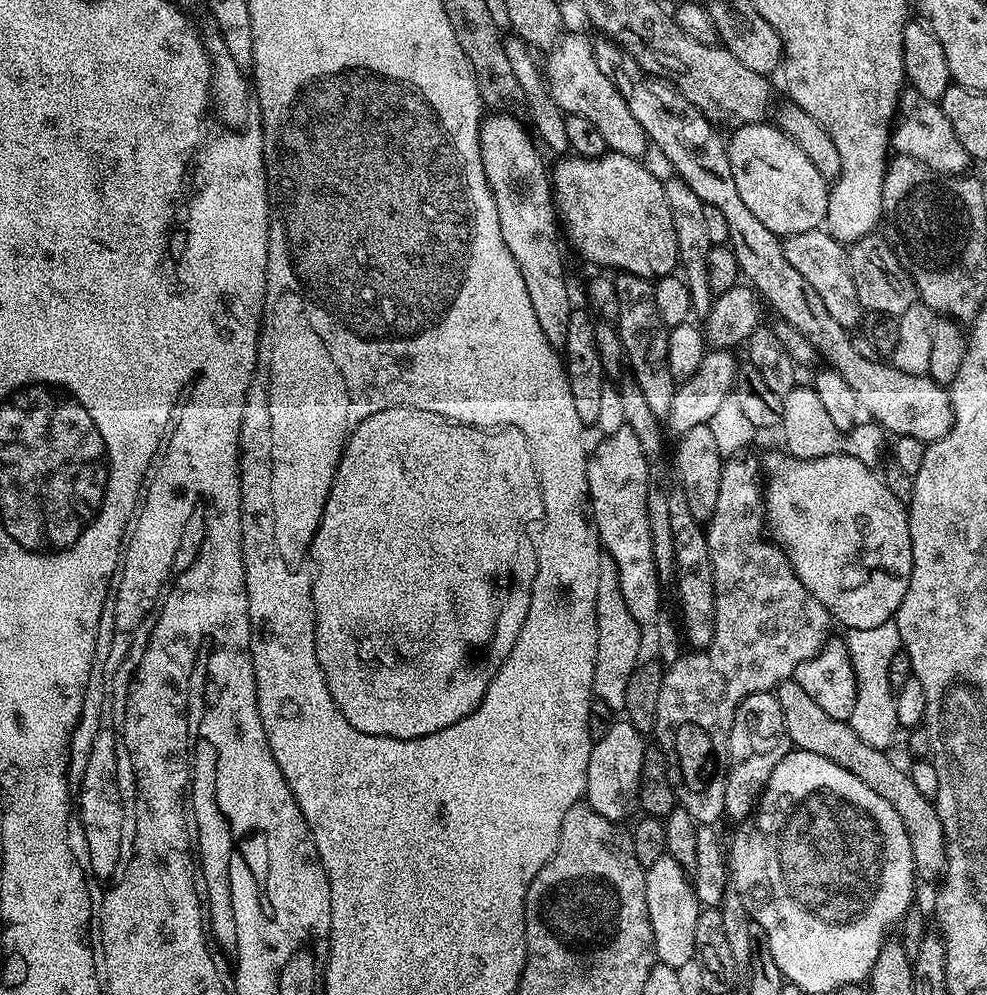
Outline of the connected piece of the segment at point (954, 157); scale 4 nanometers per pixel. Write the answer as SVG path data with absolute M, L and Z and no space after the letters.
M911 90L900 94L900 105L896 107L896 118L892 125L891 147L899 155L914 158L922 162L922 166L930 166L930 170L943 176L959 176L969 171L970 157L966 154L966 146L958 142L958 134L954 134L950 118L942 114L937 101L922 98L922 94Z

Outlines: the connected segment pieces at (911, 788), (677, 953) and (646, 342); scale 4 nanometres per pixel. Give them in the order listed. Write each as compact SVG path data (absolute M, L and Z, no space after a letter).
M795 679L785 680L775 689L774 695L782 706L783 720L786 722L787 736L795 749L806 753L821 754L832 762L837 762L843 769L850 770L861 778L866 786L870 786L886 798L898 811L903 824L910 835L911 849L914 852L914 862L917 875L924 881L936 881L943 875L948 865L948 848L945 846L945 831L937 814L935 803L918 791L911 775L904 771L889 758L889 753L878 750L860 739L852 730L849 721L834 719L814 702L814 698L798 686Z
M664 855L647 868L644 874L646 882L646 910L654 934L656 959L659 963L677 970L684 970L688 963L696 960L696 931L698 914L702 910L700 899L692 888L689 873L685 872L670 855Z
M617 273L614 278L618 293L619 314L616 319L616 329L623 342L625 359L632 378L638 382L639 389L645 395L650 410L656 416L667 417L678 382L670 371L668 358L669 338L668 328L662 322L662 316L655 305L655 285L638 275Z

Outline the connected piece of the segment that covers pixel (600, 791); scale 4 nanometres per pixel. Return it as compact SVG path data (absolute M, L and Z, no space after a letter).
M625 718L617 719L606 734L592 745L590 766L586 774L586 803L602 818L624 822L637 807L638 782L642 774L642 758L646 740Z

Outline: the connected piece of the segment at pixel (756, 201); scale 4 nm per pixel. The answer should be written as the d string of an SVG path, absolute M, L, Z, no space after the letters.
M761 122L747 124L735 129L727 137L728 157L730 158L730 171L734 173L734 182L738 186L738 194L742 202L758 217L758 222L766 226L766 230L773 232L781 238L794 234L806 234L806 230L820 228L828 218L829 181L818 174L814 162L798 150L798 146L775 123Z

